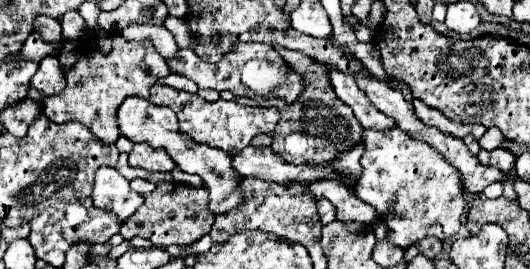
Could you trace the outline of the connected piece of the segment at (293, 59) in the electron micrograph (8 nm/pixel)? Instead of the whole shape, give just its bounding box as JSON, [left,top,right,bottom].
[234,48,364,164]

